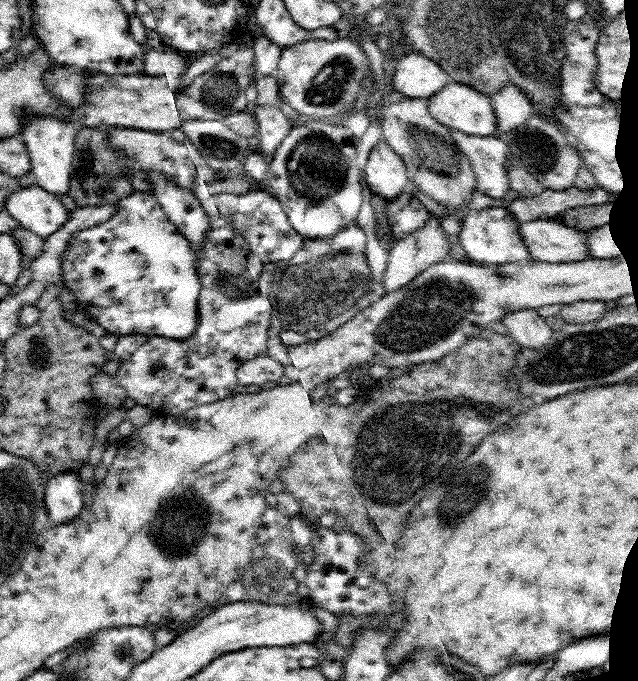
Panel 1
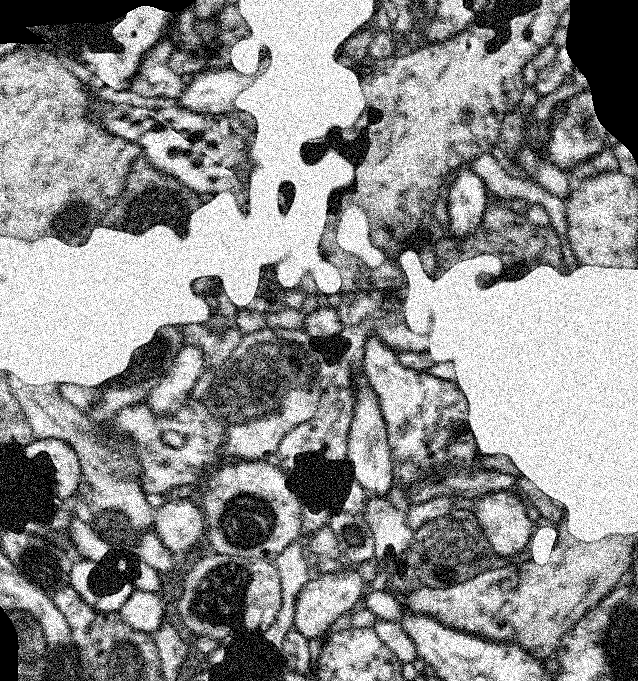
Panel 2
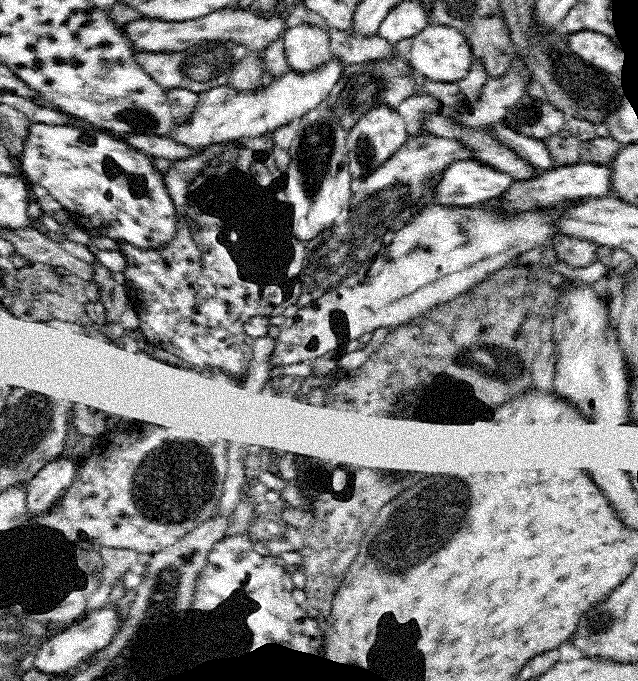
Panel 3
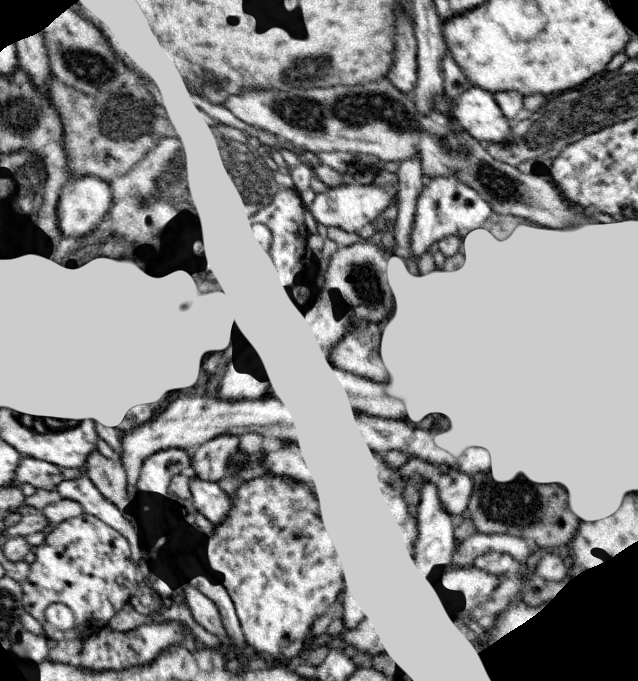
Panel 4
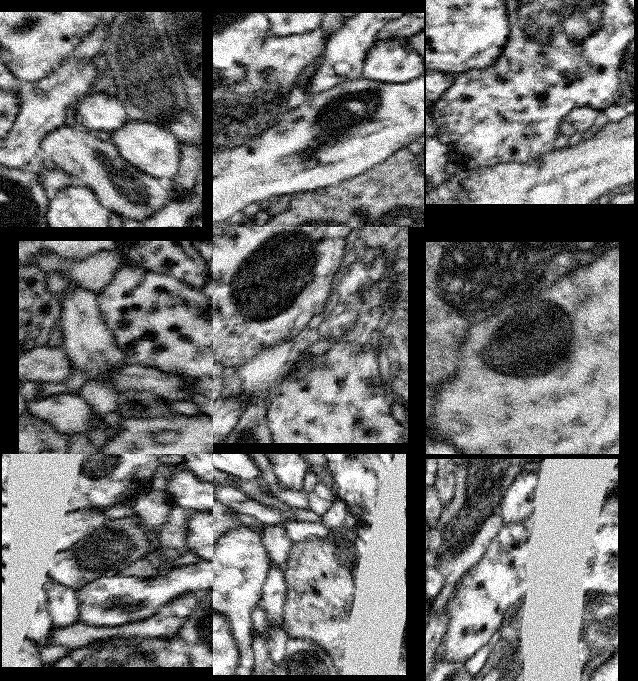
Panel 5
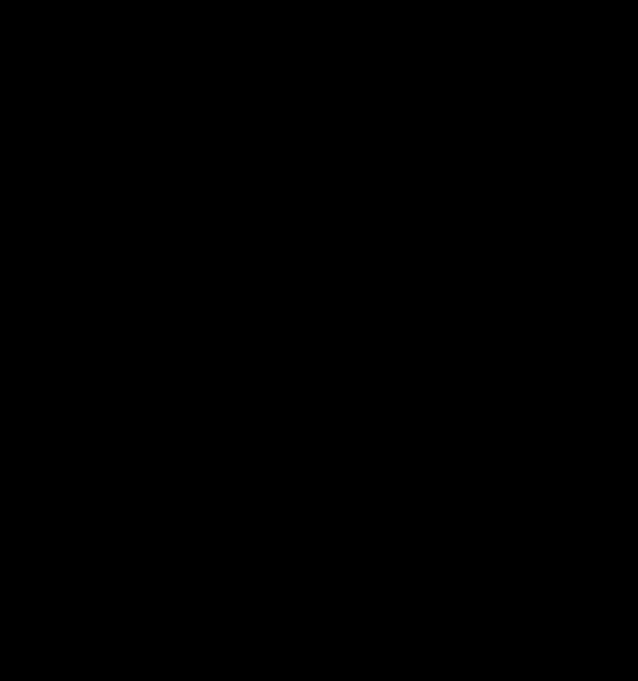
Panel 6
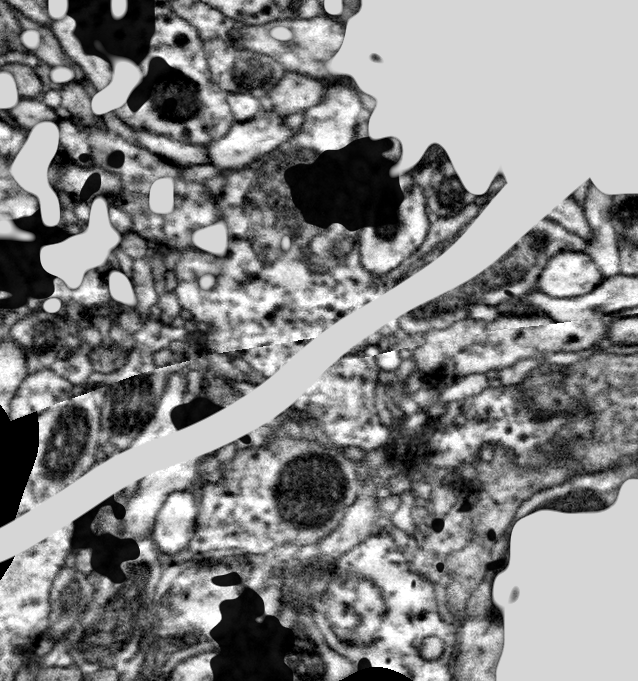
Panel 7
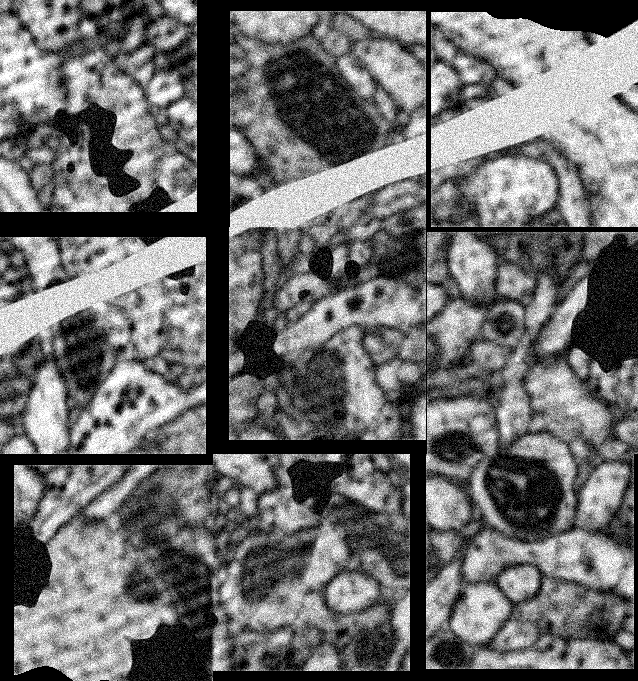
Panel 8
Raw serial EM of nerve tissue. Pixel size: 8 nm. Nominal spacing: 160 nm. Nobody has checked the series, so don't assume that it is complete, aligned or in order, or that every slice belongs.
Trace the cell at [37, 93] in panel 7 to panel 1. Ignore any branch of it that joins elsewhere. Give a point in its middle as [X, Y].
[10, 156]

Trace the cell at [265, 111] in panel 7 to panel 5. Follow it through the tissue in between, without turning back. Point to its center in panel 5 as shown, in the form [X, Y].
[115, 601]

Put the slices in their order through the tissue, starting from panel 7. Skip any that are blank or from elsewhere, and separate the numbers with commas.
7, 3, 5, 1, 2, 8, 4

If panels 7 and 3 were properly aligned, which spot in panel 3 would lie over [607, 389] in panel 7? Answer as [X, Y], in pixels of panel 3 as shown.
[484, 323]

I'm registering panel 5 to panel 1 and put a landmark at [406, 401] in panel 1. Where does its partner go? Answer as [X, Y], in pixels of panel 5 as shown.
[305, 221]

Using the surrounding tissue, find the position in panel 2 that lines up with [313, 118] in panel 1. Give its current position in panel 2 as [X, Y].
[253, 562]

